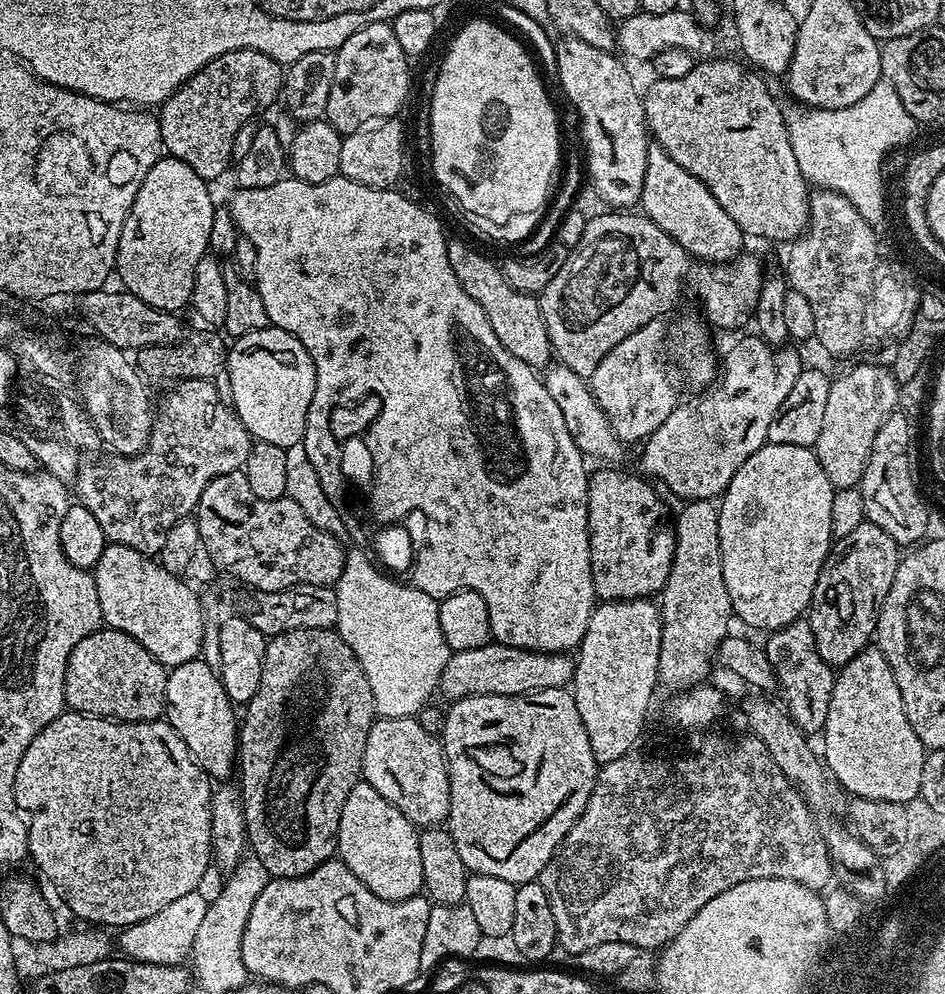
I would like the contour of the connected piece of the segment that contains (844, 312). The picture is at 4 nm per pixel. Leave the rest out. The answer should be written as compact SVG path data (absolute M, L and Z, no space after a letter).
M816 188L808 198L808 227L796 237L788 252L786 279L810 302L815 339L832 356L848 356L865 343L860 327L864 294L872 273L873 239L857 213L842 194Z

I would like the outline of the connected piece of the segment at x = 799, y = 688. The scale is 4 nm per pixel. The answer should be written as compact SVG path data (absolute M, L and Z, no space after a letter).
M801 618L784 628L776 629L767 639L768 641L763 641L762 647L770 658L770 666L776 671L779 691L784 691L784 696L788 699L788 715L806 734L823 733L836 678L834 670L818 654L812 625L807 619Z

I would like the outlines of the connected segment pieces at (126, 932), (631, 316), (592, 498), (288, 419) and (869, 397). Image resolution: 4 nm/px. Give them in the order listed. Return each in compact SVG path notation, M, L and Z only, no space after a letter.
M198 890L190 894L184 894L181 898L178 898L177 901L170 902L170 904L164 907L158 914L154 914L140 923L127 925L124 929L121 929L118 934L118 936L120 936L120 942L118 938L118 946L119 949L121 946L123 950L121 953L129 959L144 961L147 962L147 964L180 964L184 961L184 958L186 960L192 951L193 942L196 939L199 926L201 925L201 921L206 917L209 906L207 897L204 898L201 894L202 892Z
M608 210L605 216L595 217L593 215L589 219L586 230L582 230L582 238L577 242L576 247L569 251L566 262L562 262L562 270L558 270L558 274L554 274L550 286L546 286L539 297L540 309L544 315L546 330L550 334L555 359L559 363L565 364L570 370L574 370L574 374L585 378L592 377L594 370L598 370L598 362L602 362L602 358L606 358L606 354L610 354L610 350L614 350L614 346L618 346L618 342L622 342L622 338L634 334L634 330L646 326L646 322L661 319L665 315L663 312L668 312L675 306L676 299L680 296L680 287L683 286L692 264L694 265L693 257L689 256L688 251L682 245L676 244L674 238L670 238L670 234L662 231L653 220L649 220L643 214L632 215L636 214L629 214L624 210Z
M604 468L601 472L593 471L588 477L588 533L590 534L590 562L592 563L592 581L594 582L594 590L597 597L601 601L610 600L642 600L652 598L663 593L666 582L670 578L670 570L674 562L674 552L676 550L676 529L674 527L673 517L668 517L668 508L660 501L660 496L651 488L653 485L649 483L643 475L631 476L628 472L615 472L612 468Z
M271 326L235 337L226 352L226 374L227 370L228 388L232 391L231 407L252 435L253 441L270 442L283 449L303 441L310 402L316 389L316 371L310 354L302 346L302 342L298 342L298 338L286 334L286 330Z
M876 362L860 364L840 378L832 380L829 401L826 402L825 419L818 442L814 446L819 464L826 470L833 489L857 487L865 470L873 440L882 422L895 412L898 383L895 375Z

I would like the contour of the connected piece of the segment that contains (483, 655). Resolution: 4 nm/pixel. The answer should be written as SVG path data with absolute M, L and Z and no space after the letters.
M490 642L474 650L452 652L442 670L439 691L448 695L449 701L467 696L521 696L527 692L564 688L571 685L574 675L574 660L562 652L531 652Z

